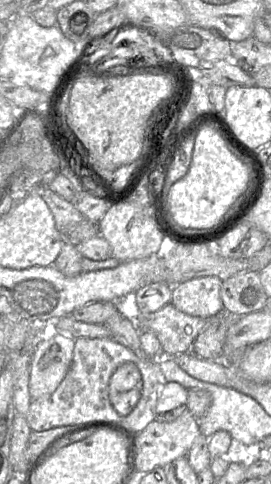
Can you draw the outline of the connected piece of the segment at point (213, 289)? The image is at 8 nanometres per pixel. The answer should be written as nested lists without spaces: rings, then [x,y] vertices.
[[[216,276],[193,278],[172,287],[171,304],[181,312],[204,319],[211,318],[223,310],[220,298],[222,280]]]

